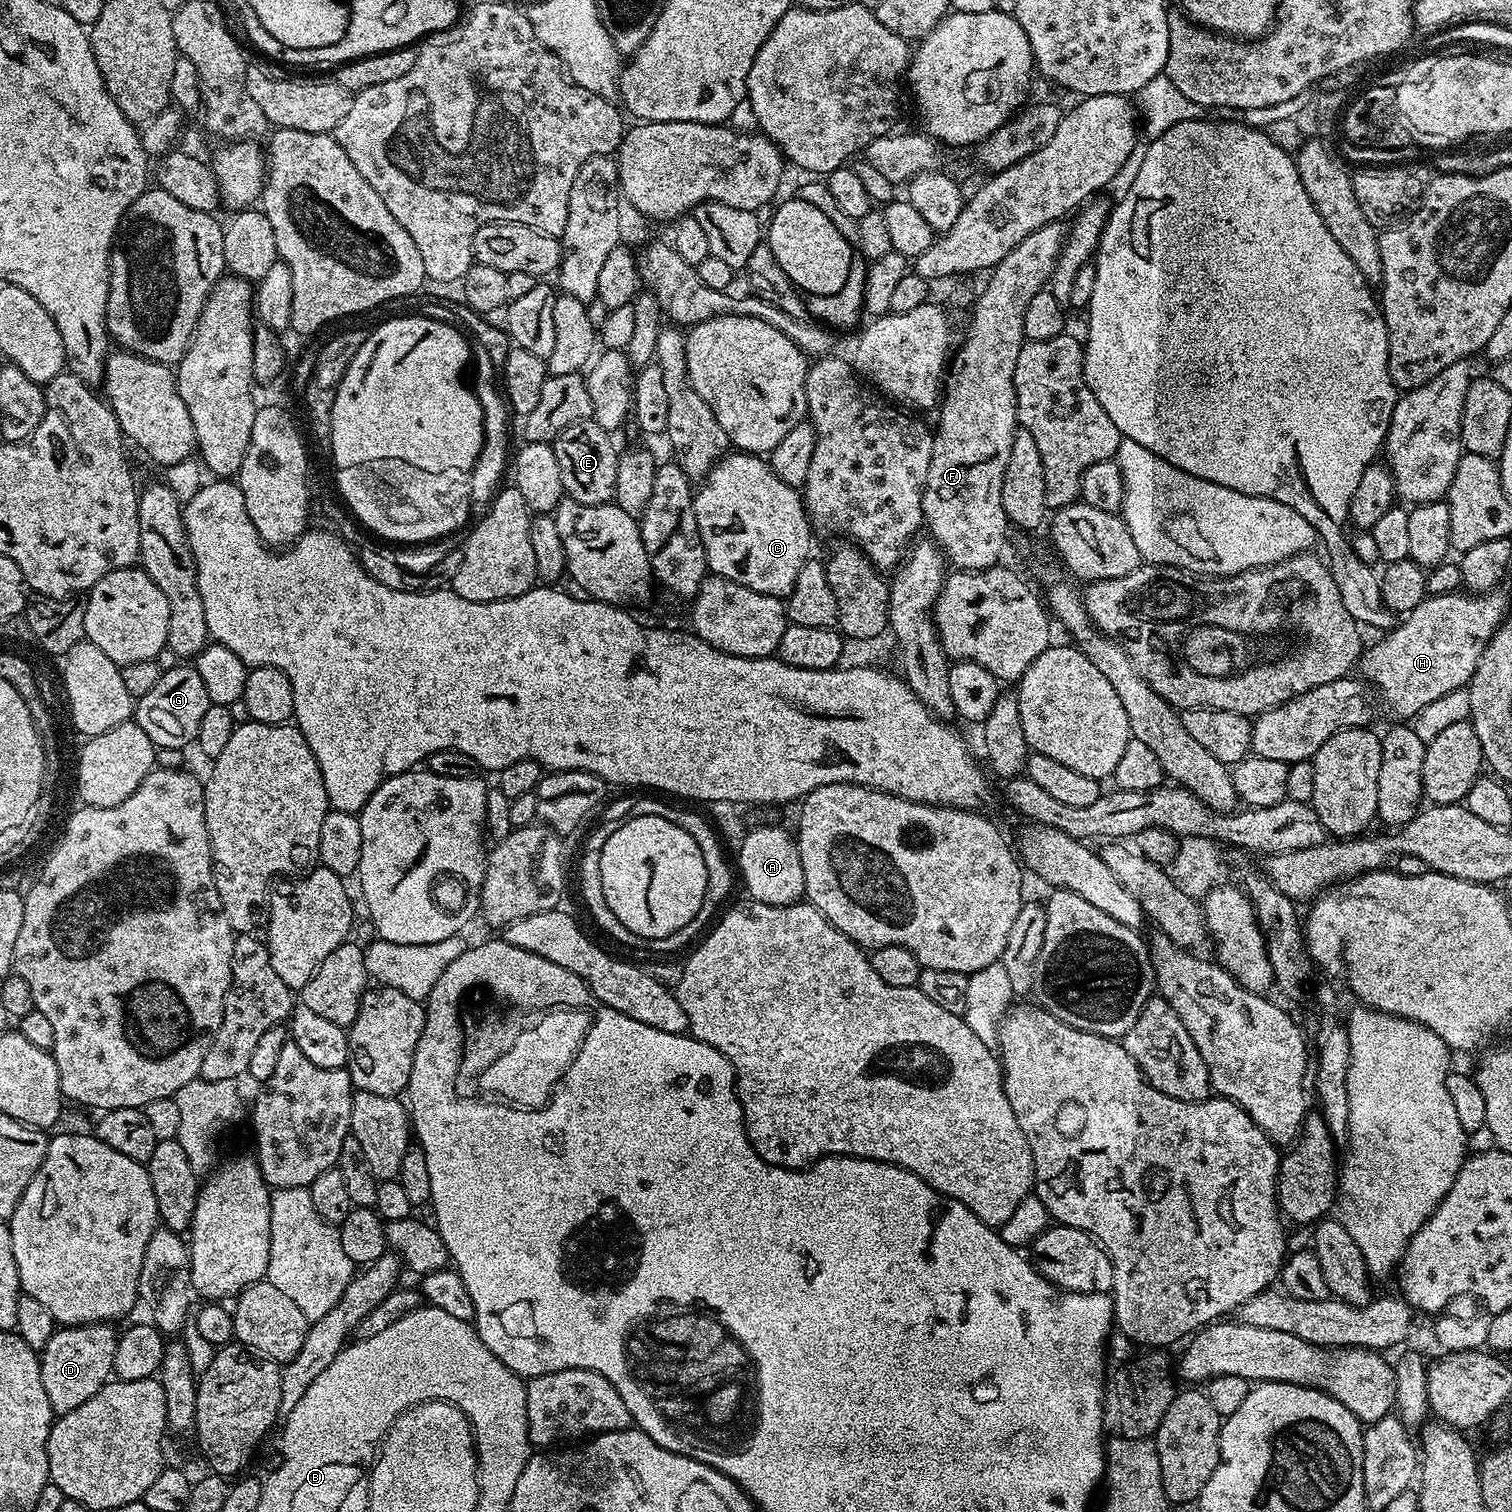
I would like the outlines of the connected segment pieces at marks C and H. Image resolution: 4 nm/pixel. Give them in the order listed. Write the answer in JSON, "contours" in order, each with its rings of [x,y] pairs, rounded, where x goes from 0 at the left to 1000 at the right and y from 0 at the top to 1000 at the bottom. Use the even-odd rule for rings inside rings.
{"contours":[[[[489,298],[479,301],[460,323],[458,334],[470,380],[496,388],[496,390],[501,390],[501,393],[521,395],[522,390],[525,390],[528,377],[530,377],[532,372],[538,367],[538,353],[534,338],[532,336],[531,327],[527,323],[520,321],[520,319],[512,313],[507,304]]],[[[995,390],[944,394],[923,415],[916,417],[911,426],[901,429],[899,446],[908,456],[913,455],[916,467],[923,475],[933,477],[941,468],[946,467],[946,464],[954,462],[954,459],[971,454],[981,431],[998,405]]]]}

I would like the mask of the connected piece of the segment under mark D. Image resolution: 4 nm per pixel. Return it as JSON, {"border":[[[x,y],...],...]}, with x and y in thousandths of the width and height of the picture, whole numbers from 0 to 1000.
{"border":[[[73,875],[71,876],[48,876],[38,878],[36,882],[30,888],[28,894],[26,895],[28,917],[30,919],[30,925],[33,925],[33,930],[37,937],[46,935],[54,927],[58,927],[67,919],[67,917],[75,912],[75,893],[77,892],[77,879]]]}

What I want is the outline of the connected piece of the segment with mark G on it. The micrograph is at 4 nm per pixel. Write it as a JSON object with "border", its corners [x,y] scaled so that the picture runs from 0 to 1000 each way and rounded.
{"border":[[[117,438],[116,442],[106,444],[103,452],[99,456],[99,459],[92,461],[89,466],[89,476],[97,485],[103,492],[104,495],[118,495],[124,495],[124,492],[126,493],[131,485],[131,479],[134,478],[134,474],[136,473],[138,467],[138,462],[136,456],[136,452],[134,451],[132,443],[129,440],[125,440],[124,438]]]}

